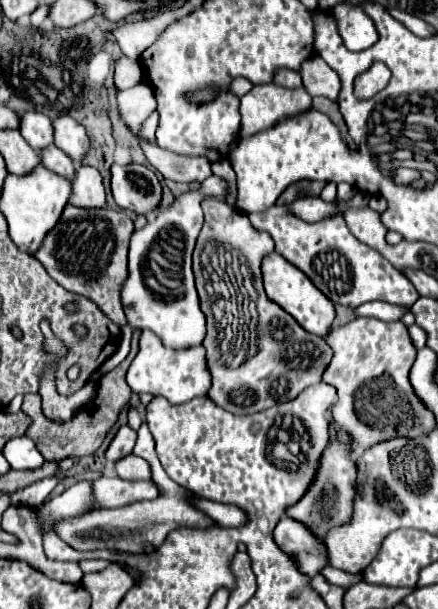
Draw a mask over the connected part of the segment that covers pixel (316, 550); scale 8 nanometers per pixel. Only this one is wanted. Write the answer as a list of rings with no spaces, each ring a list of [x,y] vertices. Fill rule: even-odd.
[[[290,516],[280,518],[274,530],[274,540],[284,552],[296,558],[298,568],[308,576],[320,574],[322,568],[330,564],[326,544],[312,530],[308,530],[306,524],[300,524]]]

